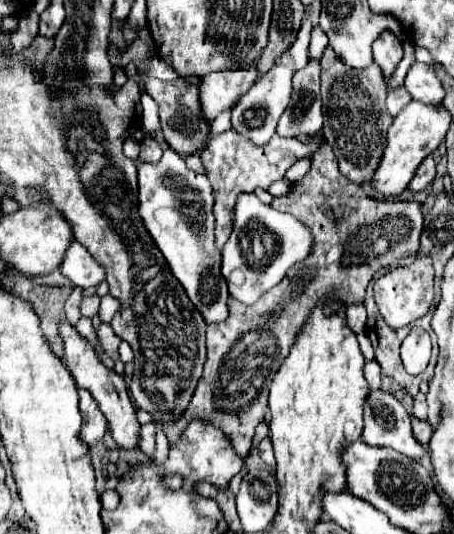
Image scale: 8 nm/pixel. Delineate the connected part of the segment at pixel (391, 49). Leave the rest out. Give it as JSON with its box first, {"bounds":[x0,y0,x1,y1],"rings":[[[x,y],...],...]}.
{"bounds":[372,30,402,78],"rings":[[[384,30],[374,40],[372,52],[374,52],[374,62],[382,68],[386,78],[394,72],[396,64],[402,60],[402,44],[400,44],[398,36],[394,36],[390,30]]]}

